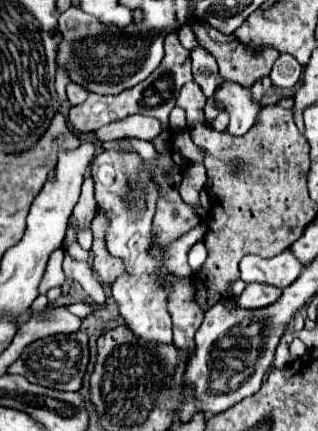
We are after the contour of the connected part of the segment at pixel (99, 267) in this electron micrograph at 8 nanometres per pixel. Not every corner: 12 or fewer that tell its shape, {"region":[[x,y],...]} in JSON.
{"region":[[104,216],[92,222],[92,268],[100,282],[112,284],[124,264],[104,248]]}

